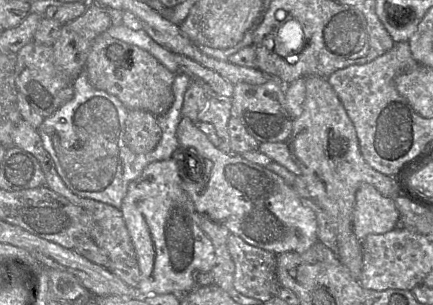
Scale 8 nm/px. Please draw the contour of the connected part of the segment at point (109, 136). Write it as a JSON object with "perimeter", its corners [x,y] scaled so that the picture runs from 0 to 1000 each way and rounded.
{"perimeter":[[[192,230],[169,266],[171,311],[166,325],[122,377],[102,387],[85,423],[104,495],[113,505],[132,570],[157,620],[185,649],[217,656],[277,685],[298,603],[319,584],[346,534],[400,515],[409,518],[411,498],[425,495],[413,485],[406,430],[420,387],[425,308],[441,269],[434,246],[420,236],[404,243],[397,275],[402,334],[381,374],[360,384],[374,426],[370,466],[353,495],[337,505],[314,505],[296,485],[286,462],[289,397],[300,361],[263,311],[217,289]]]}

